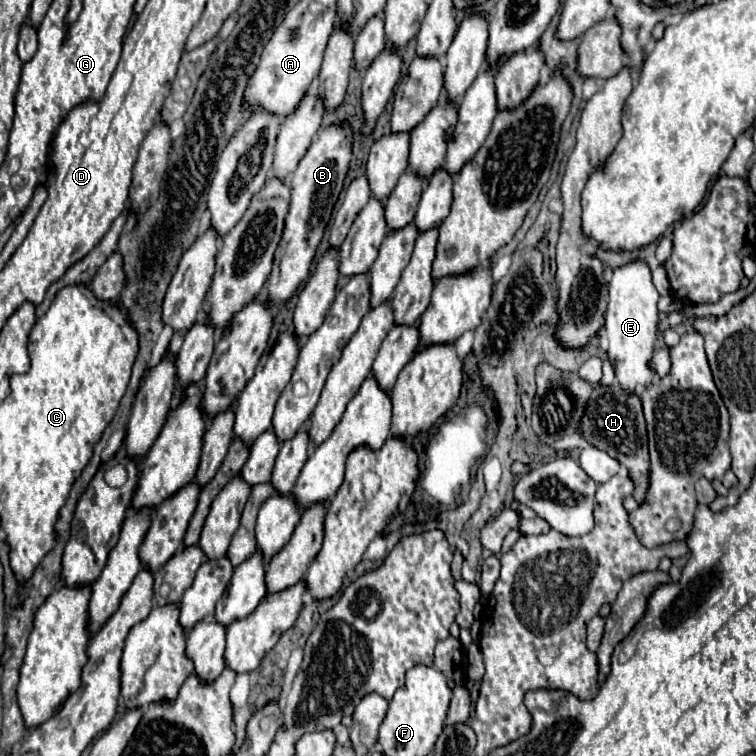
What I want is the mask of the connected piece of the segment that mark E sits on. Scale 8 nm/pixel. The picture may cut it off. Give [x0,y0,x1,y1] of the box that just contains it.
[606,260,658,392]

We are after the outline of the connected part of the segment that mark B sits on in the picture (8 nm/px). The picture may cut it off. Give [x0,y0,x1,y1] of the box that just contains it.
[266,120,354,304]

